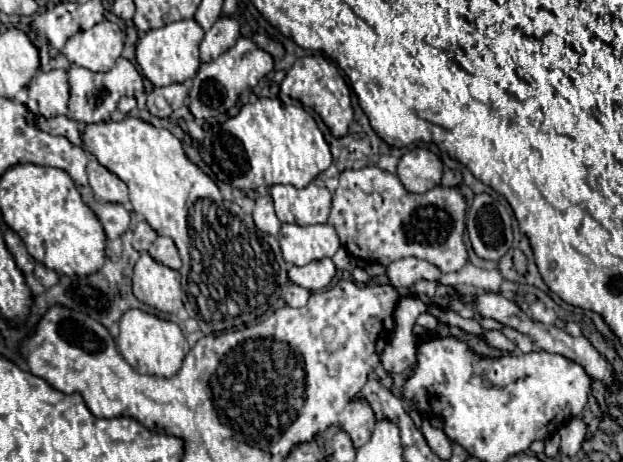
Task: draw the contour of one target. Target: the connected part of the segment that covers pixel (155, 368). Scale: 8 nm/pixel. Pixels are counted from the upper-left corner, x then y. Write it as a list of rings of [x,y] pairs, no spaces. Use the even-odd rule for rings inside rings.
[[[136,308],[126,310],[122,314],[116,346],[118,346],[120,354],[124,356],[124,360],[132,368],[136,368],[140,374],[156,374],[156,376],[164,376],[164,378],[174,376],[186,356],[186,338],[174,322],[162,320],[154,314],[148,314],[144,310],[136,310]]]

